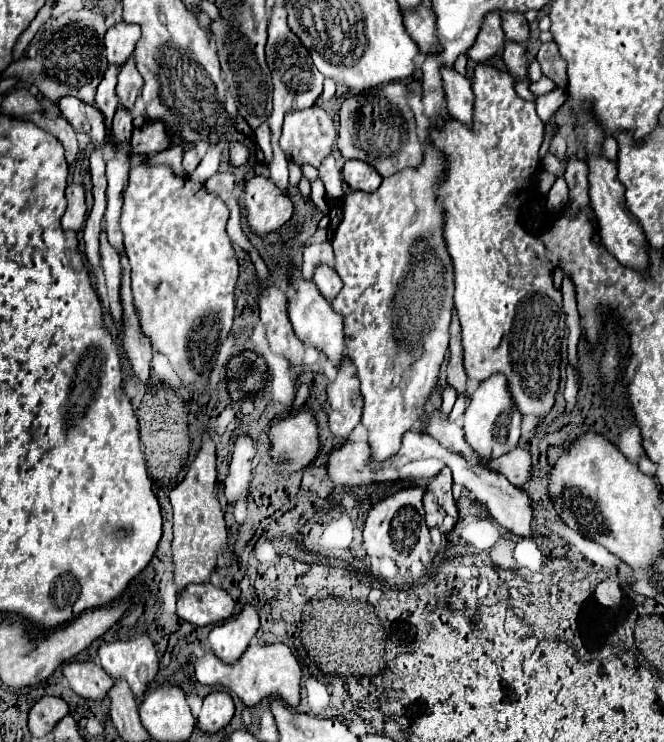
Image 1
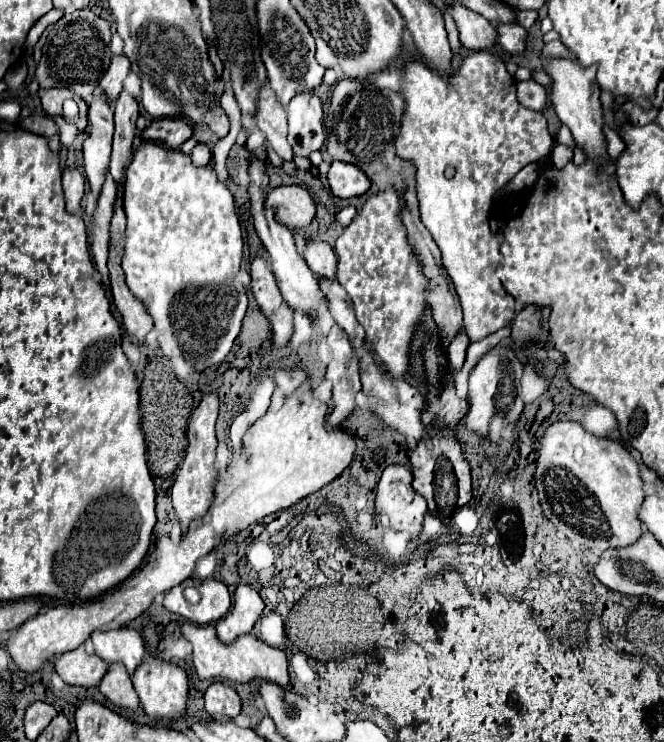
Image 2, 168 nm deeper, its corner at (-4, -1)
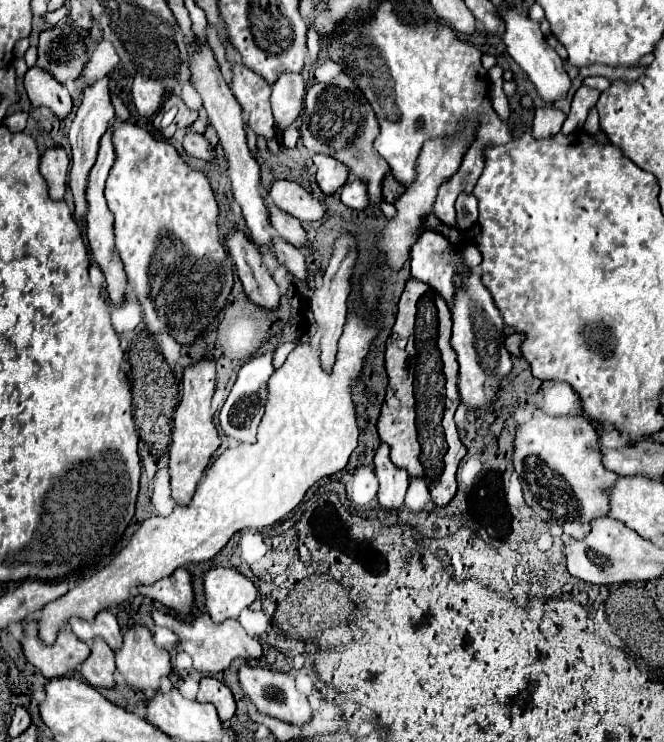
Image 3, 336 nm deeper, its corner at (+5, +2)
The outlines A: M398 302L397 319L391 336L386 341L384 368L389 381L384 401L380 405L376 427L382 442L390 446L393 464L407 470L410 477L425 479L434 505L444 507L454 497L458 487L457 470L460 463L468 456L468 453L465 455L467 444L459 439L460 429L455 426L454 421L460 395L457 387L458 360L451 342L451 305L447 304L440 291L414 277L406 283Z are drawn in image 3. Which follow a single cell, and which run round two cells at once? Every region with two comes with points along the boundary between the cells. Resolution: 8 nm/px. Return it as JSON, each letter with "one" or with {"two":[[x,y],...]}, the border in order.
{"A":"one"}

